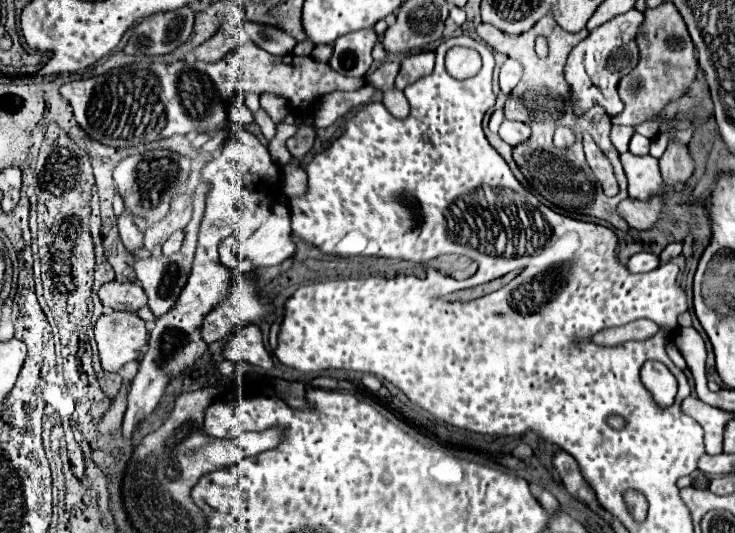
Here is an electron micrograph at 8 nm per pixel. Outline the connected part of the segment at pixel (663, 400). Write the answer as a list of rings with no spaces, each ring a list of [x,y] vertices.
[[[648,362],[642,366],[640,380],[646,390],[652,394],[654,402],[662,408],[670,406],[676,396],[676,378],[660,362]]]

